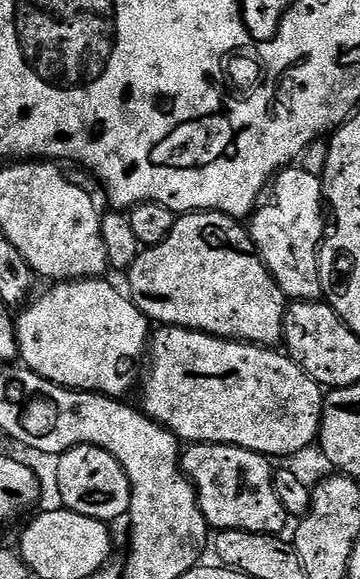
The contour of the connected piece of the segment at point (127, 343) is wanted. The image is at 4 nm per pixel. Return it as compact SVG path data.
M103 277L99 278L81 278L74 282L57 282L48 290L40 299L29 301L27 305L19 311L16 323L16 344L18 347L18 358L27 369L33 370L38 376L42 376L46 380L50 380L54 384L64 386L68 390L86 390L94 394L107 394L110 398L120 398L131 388L137 385L138 374L136 378L136 369L140 366L140 357L145 357L146 351L150 346L150 319L141 312L137 306L132 303L131 297L123 289L115 290L110 283L104 282Z

